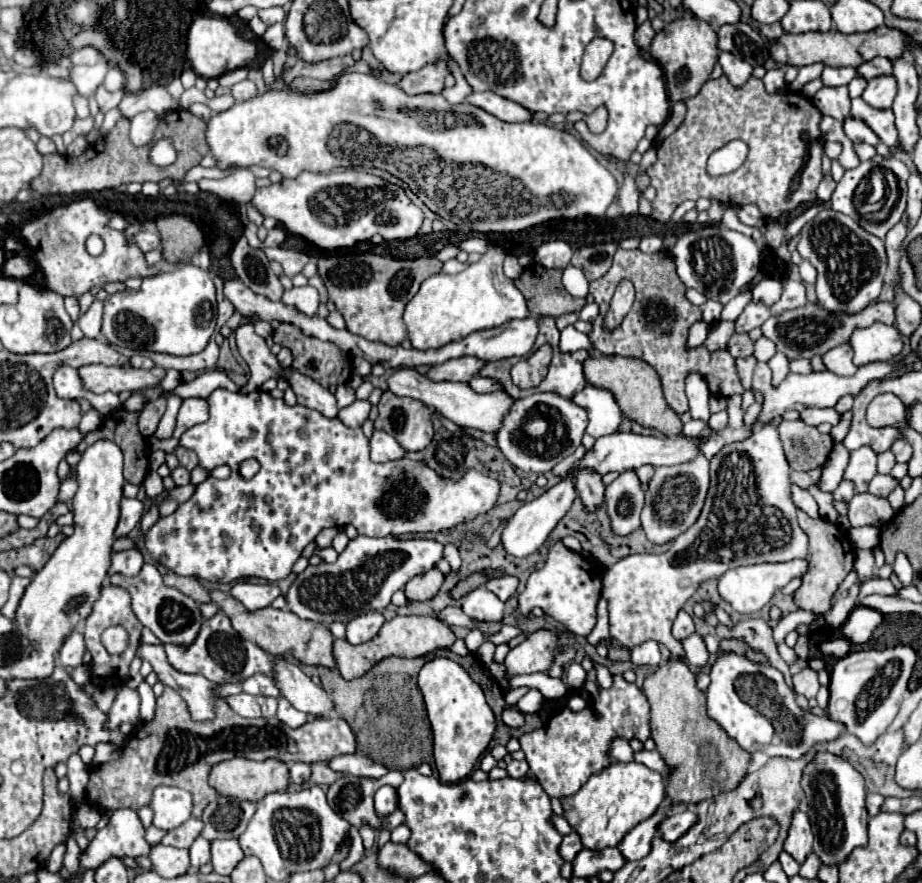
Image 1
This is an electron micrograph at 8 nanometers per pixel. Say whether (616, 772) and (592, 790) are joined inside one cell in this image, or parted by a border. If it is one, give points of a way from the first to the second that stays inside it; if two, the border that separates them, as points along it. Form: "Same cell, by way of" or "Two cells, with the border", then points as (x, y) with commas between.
Same cell, by way of (607, 781), (592, 785)

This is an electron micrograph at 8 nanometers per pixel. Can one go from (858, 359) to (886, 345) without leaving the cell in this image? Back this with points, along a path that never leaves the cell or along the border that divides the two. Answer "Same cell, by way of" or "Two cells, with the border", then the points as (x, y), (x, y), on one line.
Same cell, by way of (881, 343)

